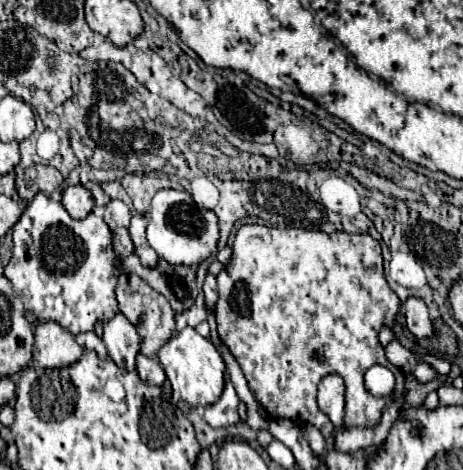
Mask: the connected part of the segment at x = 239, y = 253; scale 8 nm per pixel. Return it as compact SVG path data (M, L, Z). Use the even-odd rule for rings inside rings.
M242 226L236 232L234 244L232 244L232 256L230 256L228 264L224 266L224 270L216 276L216 280L218 280L218 290L220 290L220 300L218 300L218 306L216 306L218 334L220 334L222 342L230 348L232 356L236 358L236 362L240 364L240 368L242 368L246 380L248 380L248 388L254 392L254 398L258 400L258 404L262 404L262 408L270 414L270 418L290 418L296 424L308 422L308 424L316 426L322 432L322 436L326 438L328 448L332 448L334 426L328 420L328 416L324 412L320 412L320 408L316 404L316 386L324 376L338 374L338 376L342 376L342 380L346 380L346 416L344 416L346 426L374 426L380 420L382 408L404 392L404 374L400 370L396 370L394 366L390 366L390 362L384 356L384 348L378 342L378 332L382 330L382 326L386 326L386 320L396 320L396 316L398 316L398 312L402 308L402 302L390 290L390 286L388 286L388 282L384 278L382 250L380 250L380 244L370 234L346 234L346 232L326 234L326 232L318 232L318 230L306 230L306 228L284 228L284 230L280 230L280 228L268 228L268 226ZM376 364L390 368L392 374L396 376L396 388L386 398L372 396L366 390L366 386L362 384L366 370L376 366Z

